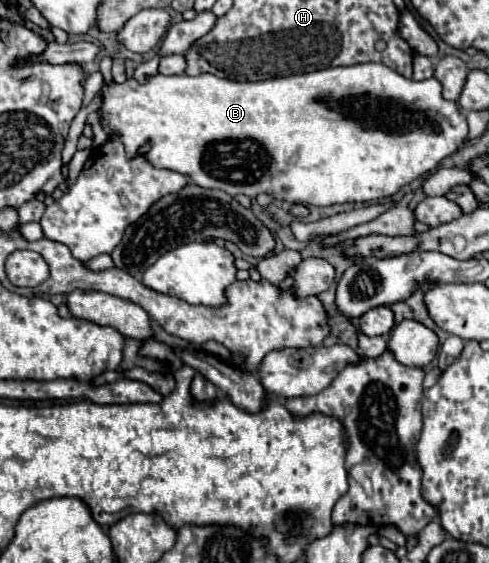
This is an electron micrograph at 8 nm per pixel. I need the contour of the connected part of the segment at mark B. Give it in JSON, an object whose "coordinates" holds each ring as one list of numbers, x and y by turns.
{"coordinates":[[359,63,351,67,329,67,313,73,303,75,287,75,267,81,231,81,223,77,215,77,211,73,203,73,197,77,189,75,171,75,165,77,161,73,147,77,145,83,137,79,127,79,125,83,103,83,101,91,97,93,101,99,99,107,99,123,105,131,117,133,117,139,125,145,127,159,135,159,139,149,145,143,151,143,145,159,149,165,157,169,169,169,181,175,187,175,199,187,221,189,229,195,247,195,257,197,259,193,269,193,275,199,289,201,289,203,309,203,309,205,335,205,335,203,355,203,355,201,381,201,395,195,403,185,409,185,413,179,425,175,427,171,435,169,437,163,449,155,453,155,467,139,467,119,457,107,455,101,445,101,441,95,441,83,431,77,425,81,405,79,403,75,395,73,393,69,385,67,383,63]]}

